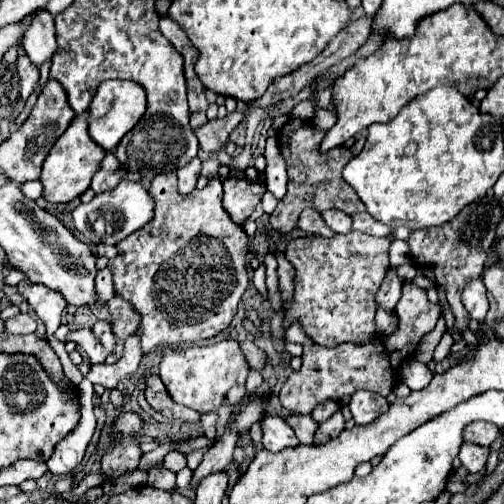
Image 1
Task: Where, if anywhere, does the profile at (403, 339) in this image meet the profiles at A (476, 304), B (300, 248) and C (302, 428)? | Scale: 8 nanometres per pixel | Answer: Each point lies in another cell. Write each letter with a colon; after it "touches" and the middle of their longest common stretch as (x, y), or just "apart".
A: apart
B: touches (325, 345)
C: touches (301, 413)

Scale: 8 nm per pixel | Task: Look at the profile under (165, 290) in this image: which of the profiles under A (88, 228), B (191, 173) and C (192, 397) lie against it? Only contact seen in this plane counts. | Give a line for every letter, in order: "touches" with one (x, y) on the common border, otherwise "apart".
A: touches (146, 222)
B: touches (177, 186)
C: touches (181, 345)

